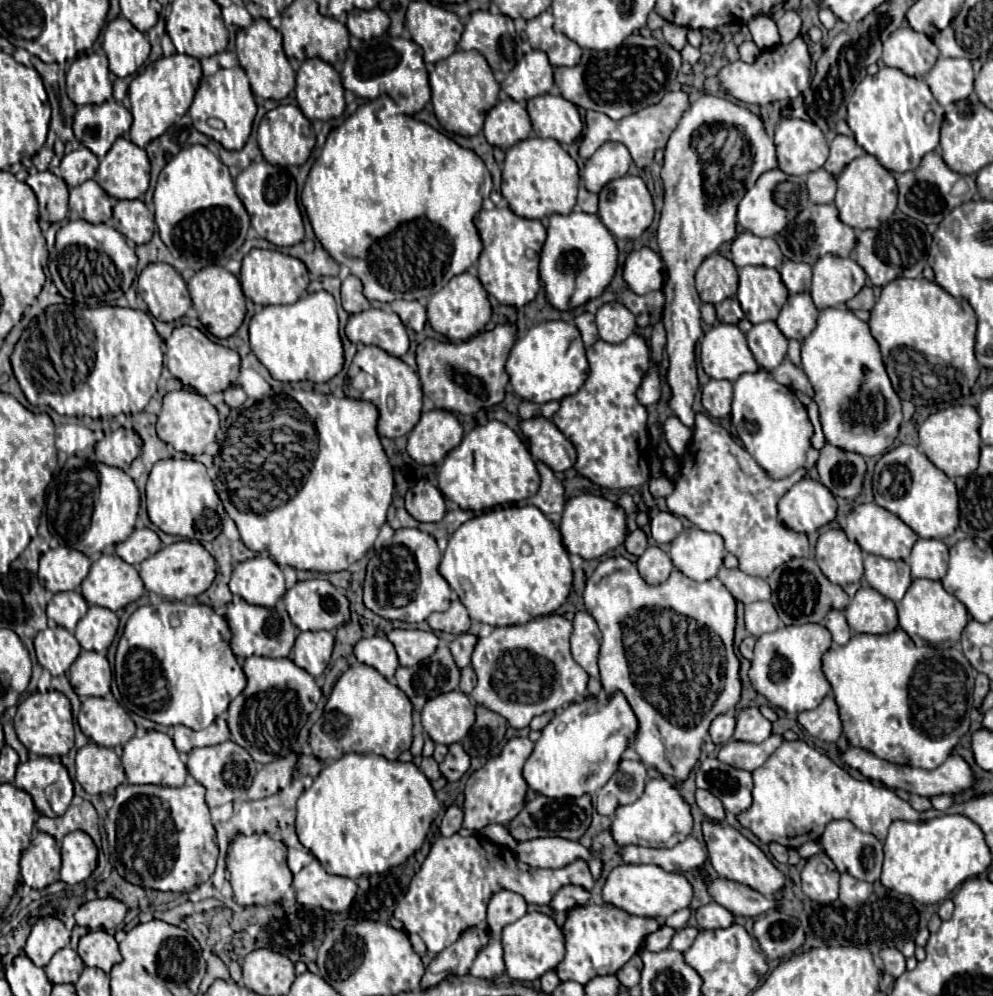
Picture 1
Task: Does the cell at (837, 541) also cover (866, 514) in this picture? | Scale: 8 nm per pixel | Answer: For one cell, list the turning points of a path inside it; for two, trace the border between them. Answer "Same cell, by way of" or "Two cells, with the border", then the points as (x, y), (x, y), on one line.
Two cells, with the border (843, 527), (845, 534), (851, 540), (853, 540), (853, 542), (858, 543), (858, 545), (862, 548), (862, 551), (865, 554)

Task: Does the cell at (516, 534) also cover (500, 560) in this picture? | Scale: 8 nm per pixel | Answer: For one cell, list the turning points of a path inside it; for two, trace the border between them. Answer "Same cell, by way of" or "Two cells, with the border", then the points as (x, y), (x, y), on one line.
Same cell, by way of (501, 542)

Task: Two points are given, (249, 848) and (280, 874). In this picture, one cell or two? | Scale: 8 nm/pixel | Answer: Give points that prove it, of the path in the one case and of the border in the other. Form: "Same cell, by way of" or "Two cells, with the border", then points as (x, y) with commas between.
Same cell, by way of (257, 872)

